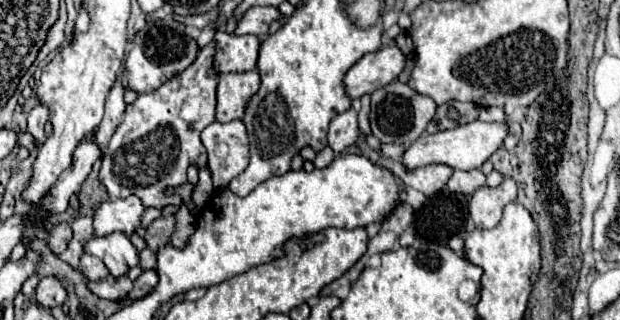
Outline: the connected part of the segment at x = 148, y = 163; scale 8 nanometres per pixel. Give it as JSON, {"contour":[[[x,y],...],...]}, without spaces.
{"contour":[[[211,41],[207,47],[201,49],[201,53],[197,55],[195,63],[189,69],[169,79],[169,83],[163,83],[157,91],[139,95],[135,103],[127,105],[123,123],[113,133],[111,143],[103,155],[101,171],[99,171],[99,179],[111,197],[125,199],[129,195],[137,195],[145,203],[145,207],[155,207],[155,209],[163,209],[167,205],[181,205],[179,195],[167,195],[165,189],[185,185],[187,169],[191,165],[195,165],[197,169],[207,167],[207,155],[205,155],[205,147],[199,135],[209,123],[215,121],[215,89],[217,89],[219,75],[217,73],[209,75],[209,71],[215,67],[213,63],[215,53],[217,53],[217,43]]]}

